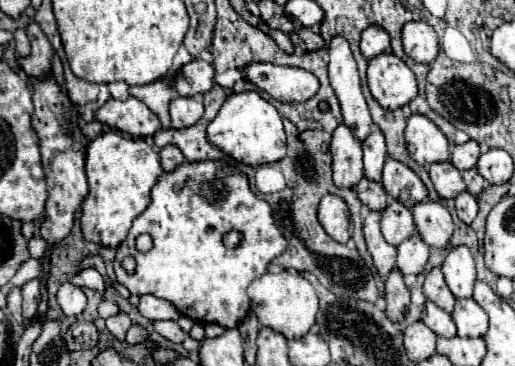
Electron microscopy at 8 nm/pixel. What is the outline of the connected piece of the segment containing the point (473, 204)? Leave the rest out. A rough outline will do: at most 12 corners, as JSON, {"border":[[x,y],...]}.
{"border":[[463,191],[455,199],[457,217],[471,223],[479,211],[477,197]]}

